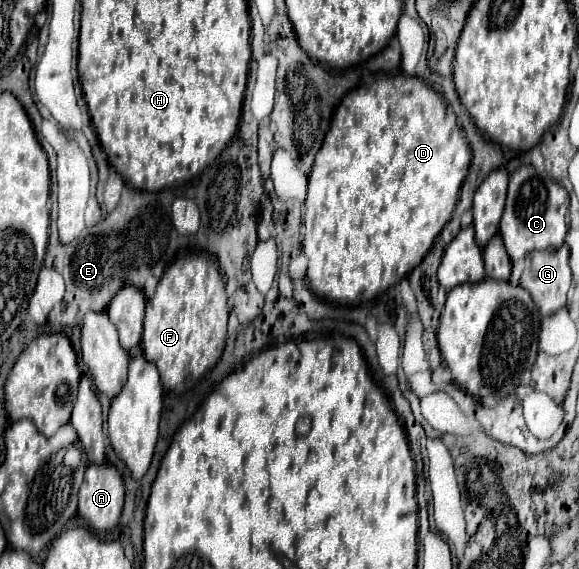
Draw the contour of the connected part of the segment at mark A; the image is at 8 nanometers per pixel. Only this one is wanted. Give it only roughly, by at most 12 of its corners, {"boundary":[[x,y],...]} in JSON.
{"boundary":[[90,464],[78,514],[94,530],[118,524],[124,478],[112,464]]}

